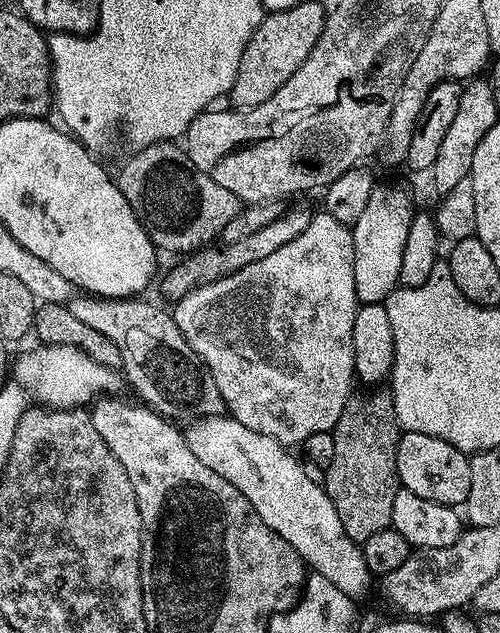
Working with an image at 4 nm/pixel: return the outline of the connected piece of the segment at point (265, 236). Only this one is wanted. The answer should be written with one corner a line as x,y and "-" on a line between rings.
298,204
290,209
288,207
270,224
263,228
258,228
257,232
249,236
244,236
240,240
225,243
222,248
215,246
201,247
198,251
183,257
176,266
172,267
162,280
162,292
169,300
176,301
197,286
204,285
207,282
213,282
216,279
224,278
226,275
240,271
248,264
252,264
263,257
270,256
277,248
282,248
283,244
288,244
295,237
300,236
302,232
309,227
313,211
311,208

